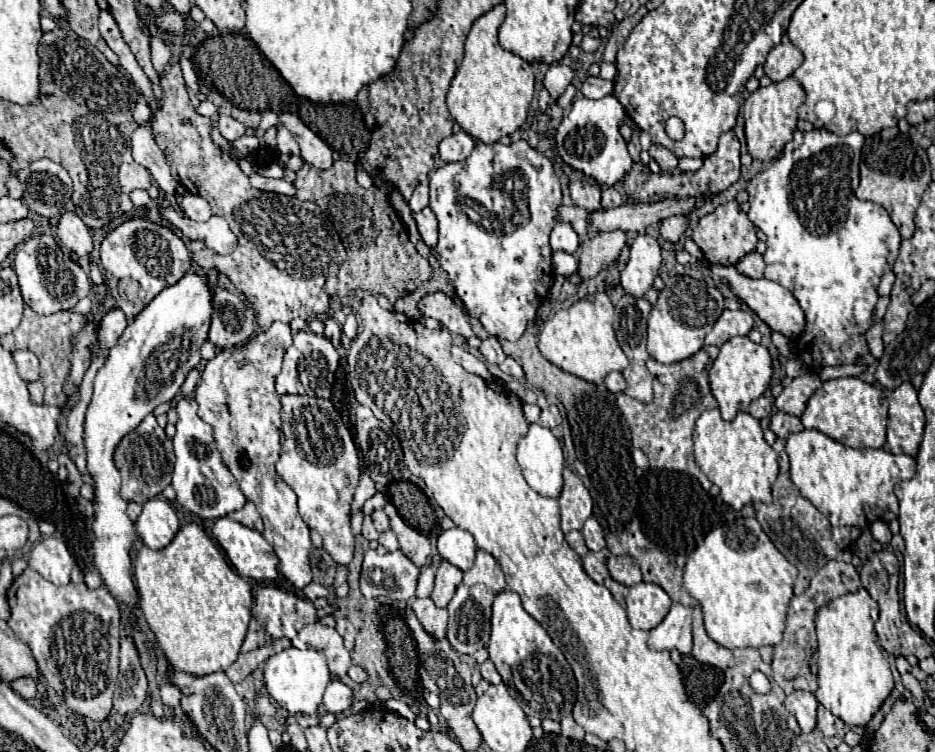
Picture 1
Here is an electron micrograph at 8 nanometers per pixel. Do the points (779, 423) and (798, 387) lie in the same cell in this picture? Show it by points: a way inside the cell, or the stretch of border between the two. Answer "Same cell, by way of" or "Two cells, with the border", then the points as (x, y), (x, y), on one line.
Two cells, with the border (775, 410), (785, 412), (785, 414), (792, 414), (793, 416), (800, 417)

